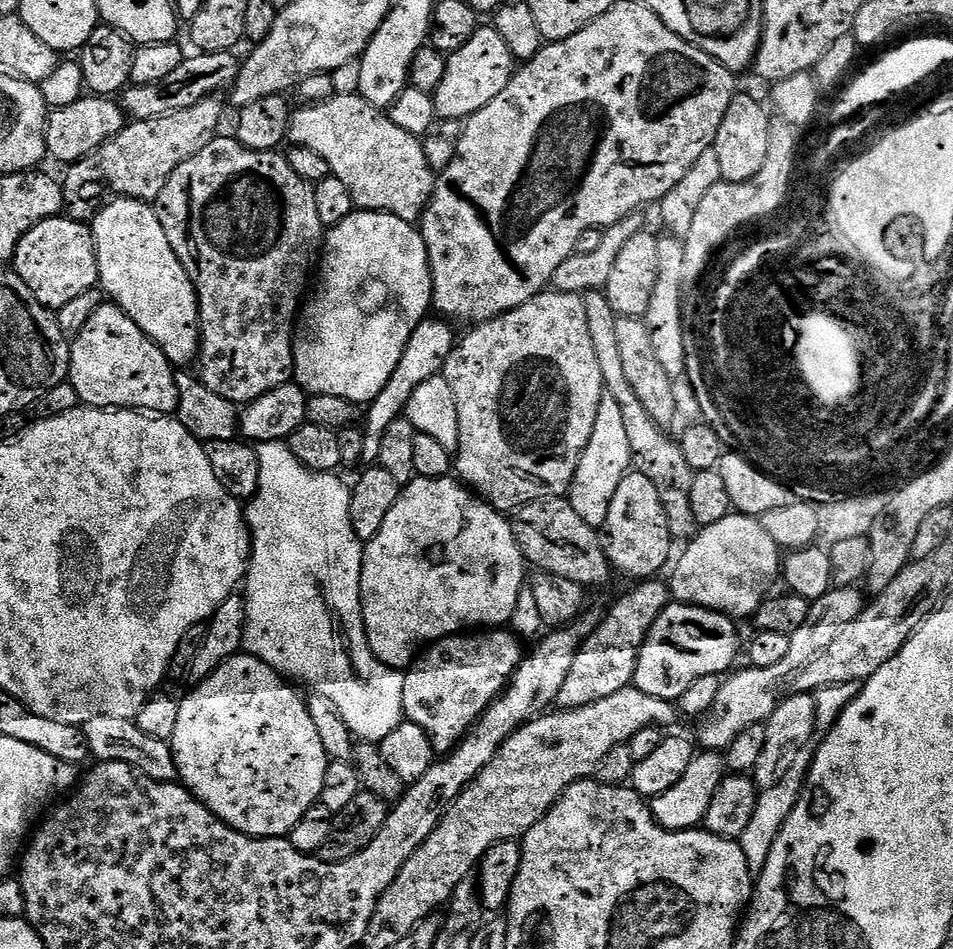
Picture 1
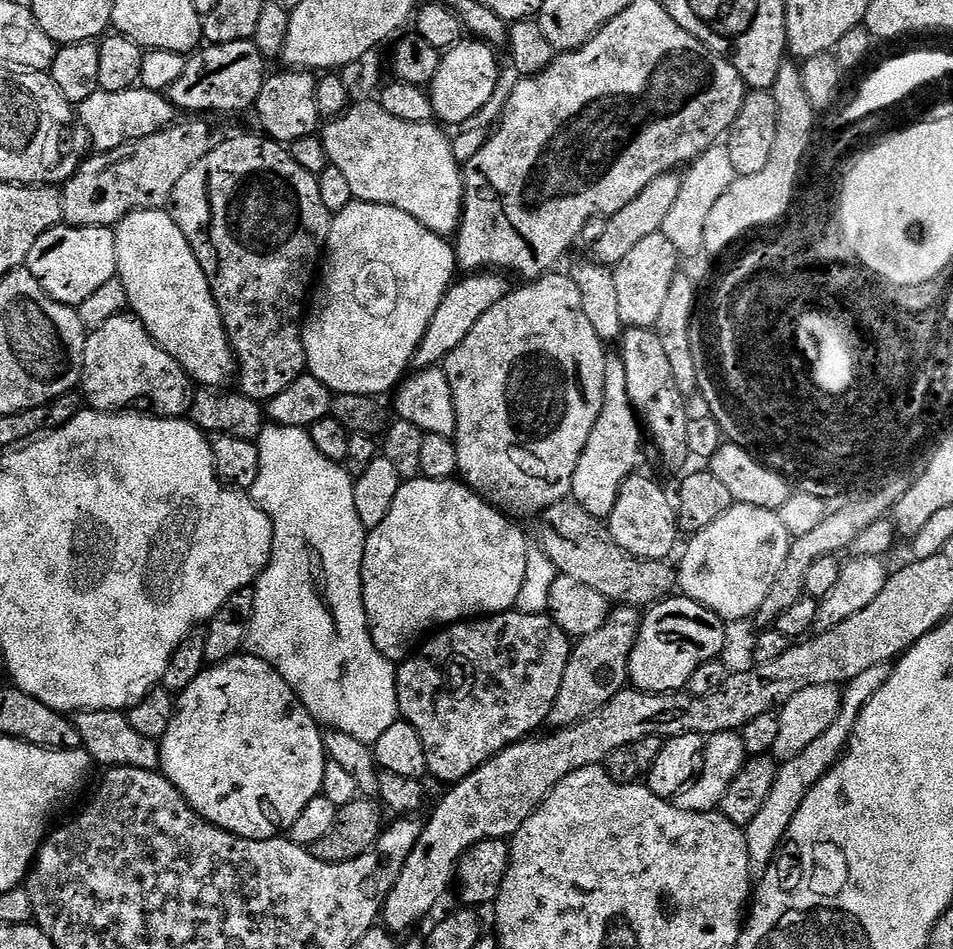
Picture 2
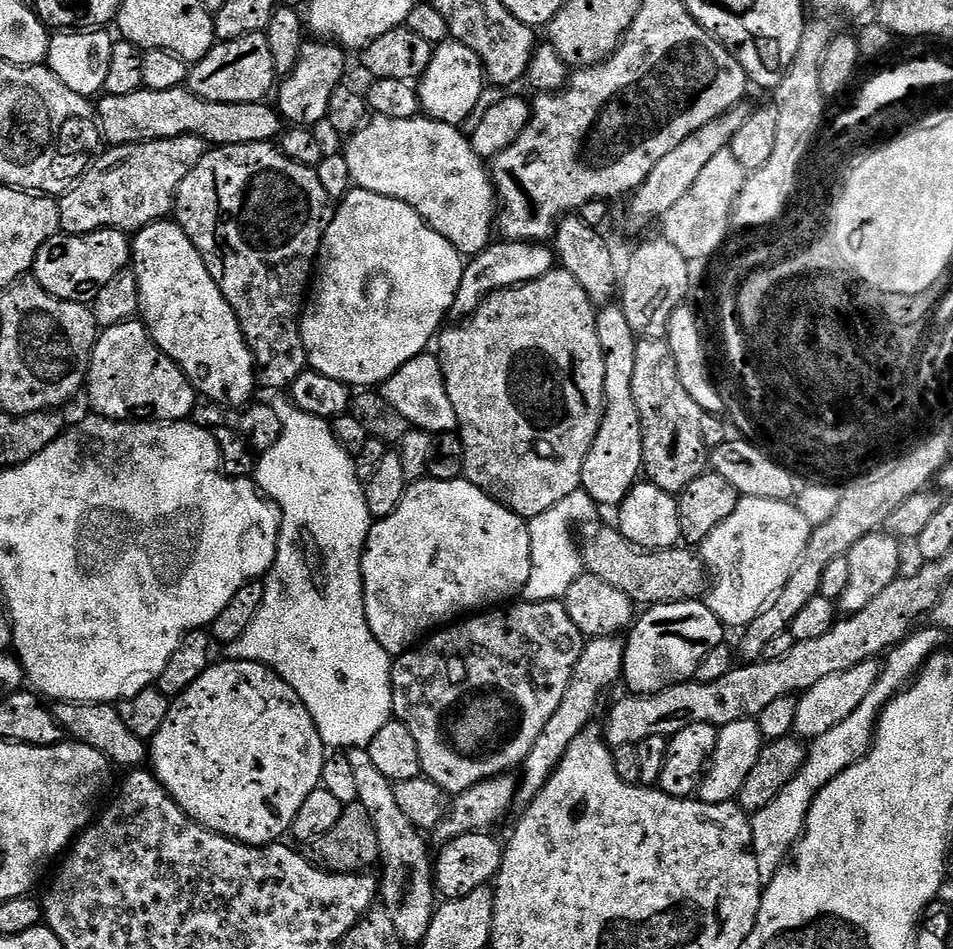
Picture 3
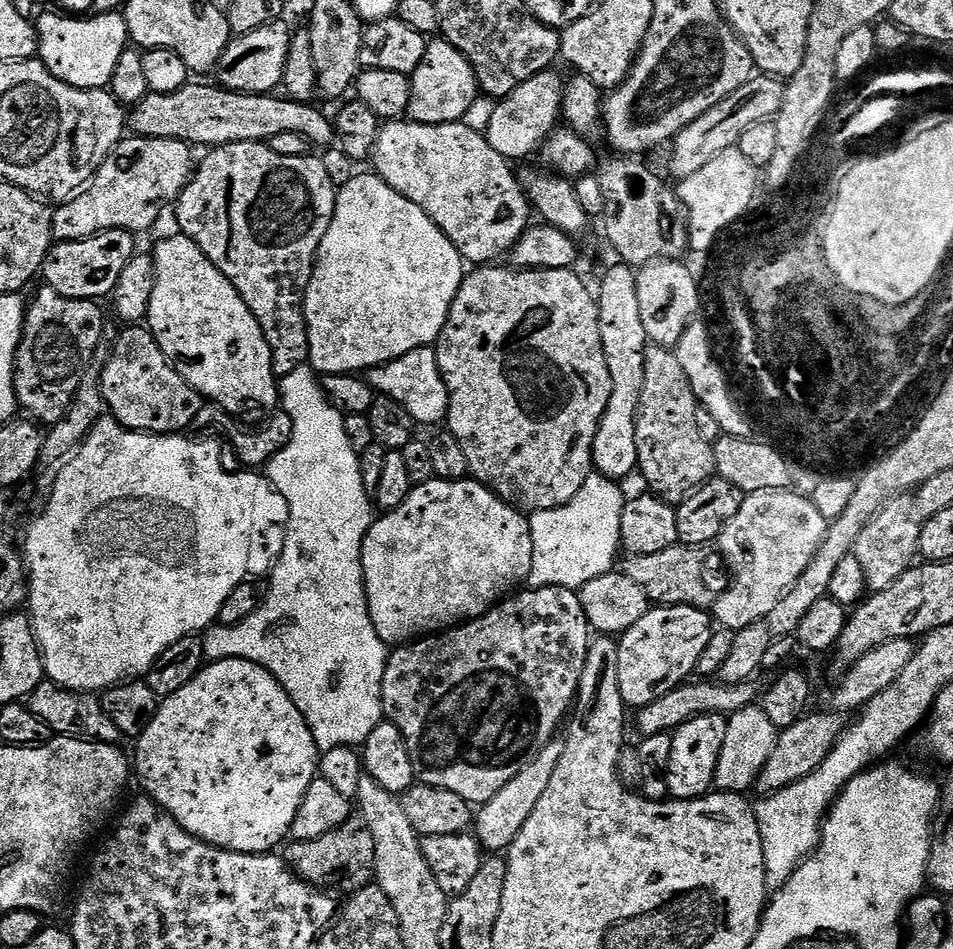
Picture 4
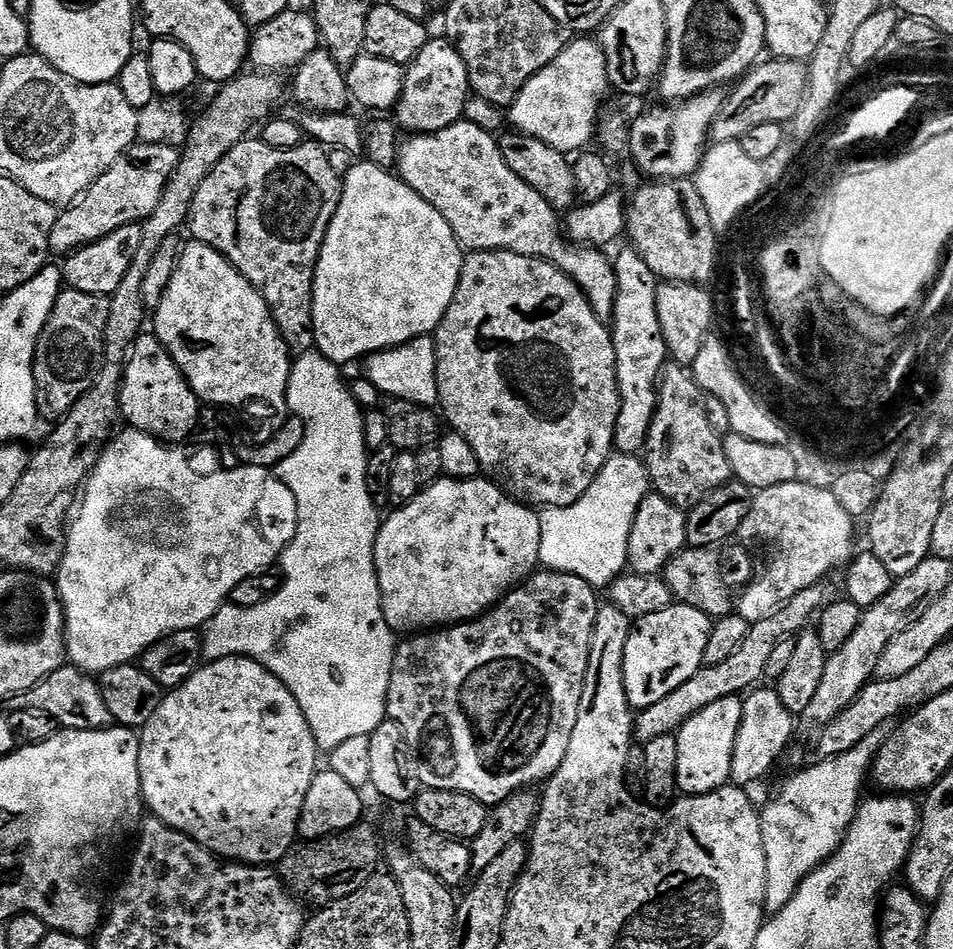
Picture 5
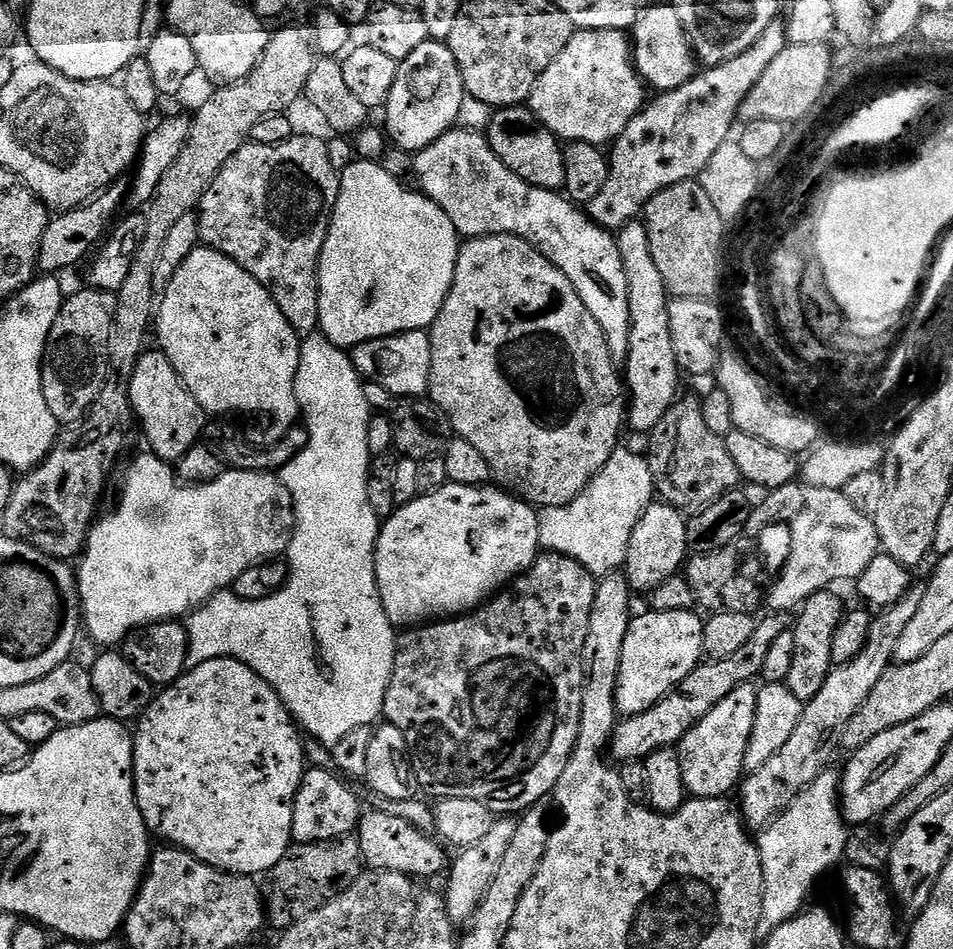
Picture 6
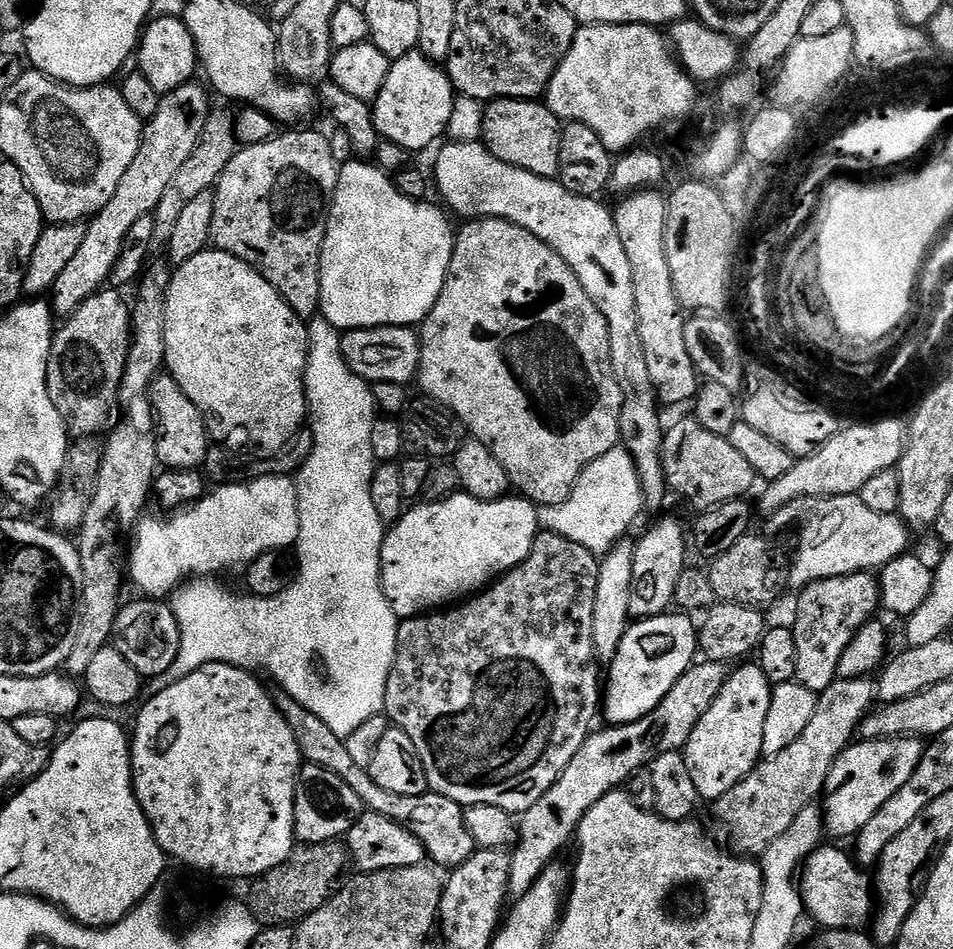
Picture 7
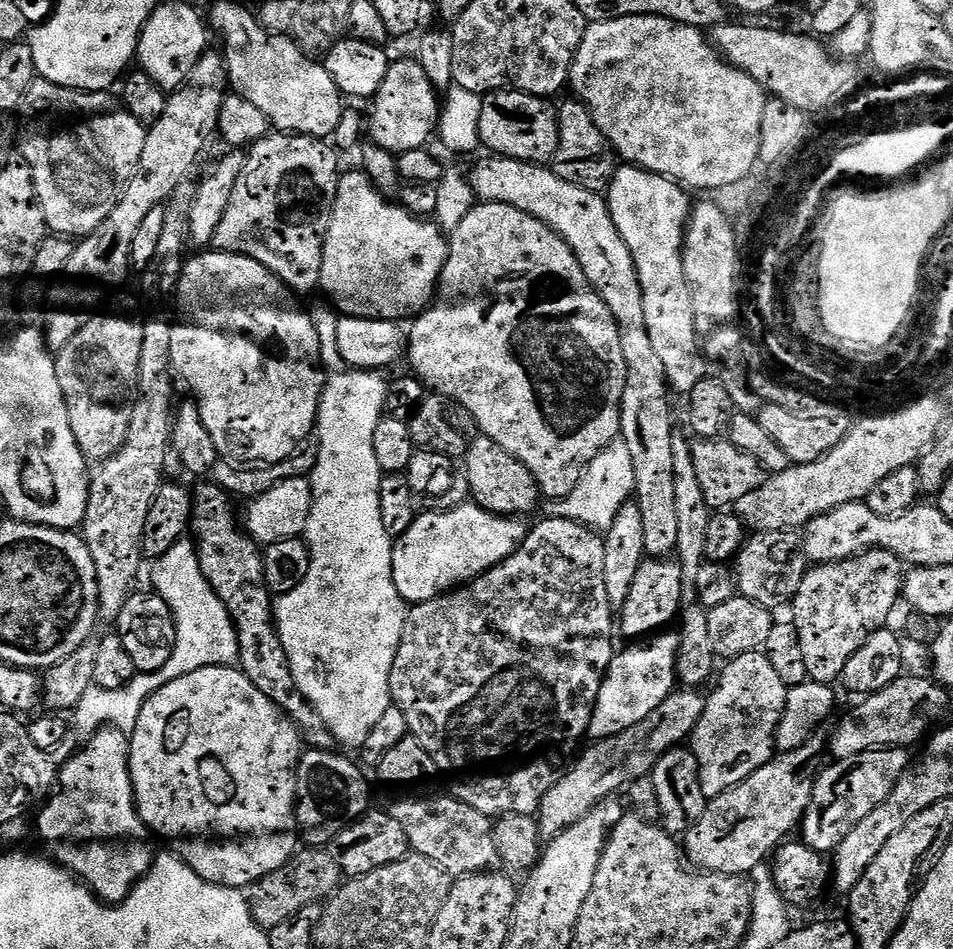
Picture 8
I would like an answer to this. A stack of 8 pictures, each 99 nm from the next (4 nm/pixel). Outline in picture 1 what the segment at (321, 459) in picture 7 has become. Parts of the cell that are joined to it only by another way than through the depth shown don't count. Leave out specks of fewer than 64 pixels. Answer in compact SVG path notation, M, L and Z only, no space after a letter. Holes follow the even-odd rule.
M283 440L261 443L256 448L256 453L260 459L258 490L256 495L246 504L246 519L252 533L252 558L248 561L246 573L248 592L246 591L246 630L244 631L243 651L247 655L266 662L266 666L270 666L289 681L301 680L302 683L309 684L312 690L315 690L319 695L330 698L334 710L338 710L342 722L346 722L346 726L357 741L379 745L380 741L386 738L386 734L390 734L390 730L394 730L399 724L405 723L404 707L402 706L404 672L395 668L387 668L380 663L373 652L368 649L368 640L364 637L364 619L360 605L360 579L362 578L362 562L364 561L364 544L356 537L350 526L349 510L352 493L349 485L347 483L344 485L339 480L339 475L310 470L305 464L300 463L300 459L288 449L287 443Z

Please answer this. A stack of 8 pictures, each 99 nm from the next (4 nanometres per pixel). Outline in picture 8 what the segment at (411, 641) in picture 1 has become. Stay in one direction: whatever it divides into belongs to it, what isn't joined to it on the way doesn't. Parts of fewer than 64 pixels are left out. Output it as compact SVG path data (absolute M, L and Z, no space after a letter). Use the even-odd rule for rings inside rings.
M471 502L459 504L452 506L457 508L417 515L406 534L395 537L392 577L405 605L421 604L468 583L505 560L523 542L526 531L523 519L495 516Z

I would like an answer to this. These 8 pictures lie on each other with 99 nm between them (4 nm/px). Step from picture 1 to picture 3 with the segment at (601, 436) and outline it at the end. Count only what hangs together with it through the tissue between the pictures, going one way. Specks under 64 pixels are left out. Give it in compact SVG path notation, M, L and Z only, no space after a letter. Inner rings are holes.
M619 303L603 305L596 313L598 326L598 343L602 345L602 362L606 362L606 382L604 383L604 417L600 420L598 434L592 443L590 454L586 454L586 462L582 462L580 488L596 501L597 505L615 509L630 494L630 490L641 479L644 466L642 454L642 422L638 414L638 406L634 402L634 350L638 339L636 331L626 320L626 314Z

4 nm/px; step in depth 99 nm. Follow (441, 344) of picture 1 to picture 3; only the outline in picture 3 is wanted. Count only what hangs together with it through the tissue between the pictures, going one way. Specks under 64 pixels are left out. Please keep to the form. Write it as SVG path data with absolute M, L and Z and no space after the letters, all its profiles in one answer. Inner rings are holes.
M505 239L493 242L486 250L482 250L465 263L462 282L458 282L458 294L452 303L451 315L460 316L456 318L470 318L490 293L503 288L513 288L526 282L534 282L550 274L557 264L555 251L547 243Z

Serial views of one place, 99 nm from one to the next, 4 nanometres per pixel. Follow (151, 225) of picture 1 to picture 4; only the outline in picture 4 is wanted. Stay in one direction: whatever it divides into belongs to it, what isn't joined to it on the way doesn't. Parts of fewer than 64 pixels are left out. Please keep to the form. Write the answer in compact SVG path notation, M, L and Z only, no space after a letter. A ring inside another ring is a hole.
M175 234L164 240L154 251L156 281L154 294L150 294L150 310L146 327L158 342L162 354L166 354L182 378L200 393L205 401L213 400L225 408L232 418L244 422L263 422L280 408L278 377L272 369L272 347L268 345L258 324L258 318L250 310L235 284L223 276L206 258L203 250L189 236Z

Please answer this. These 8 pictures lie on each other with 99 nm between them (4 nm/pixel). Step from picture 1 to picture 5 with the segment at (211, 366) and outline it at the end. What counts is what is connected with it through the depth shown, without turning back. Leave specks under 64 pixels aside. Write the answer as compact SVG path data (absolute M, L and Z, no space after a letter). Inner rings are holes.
M245 138L241 144L234 146L234 150L227 152L222 158L222 162L218 162L218 166L214 166L214 170L206 178L206 182L202 182L202 186L198 186L198 194L194 194L194 202L190 202L190 214L186 221L186 228L187 231L192 231L190 234L192 240L201 240L206 246L219 248L220 253L260 291L266 306L270 306L272 317L280 331L280 337L286 342L289 353L310 352L314 348L312 338L312 279L316 273L316 263L320 257L320 247L326 238L326 230L338 210L342 177L334 174L333 168L330 167L327 151L315 142L303 142L292 149L275 149L274 146L264 144L260 138L252 139Z

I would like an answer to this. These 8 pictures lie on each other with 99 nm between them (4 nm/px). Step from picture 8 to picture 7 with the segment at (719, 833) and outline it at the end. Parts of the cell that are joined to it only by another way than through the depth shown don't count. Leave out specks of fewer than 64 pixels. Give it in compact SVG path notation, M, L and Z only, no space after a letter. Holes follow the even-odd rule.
M866 676L853 680L838 678L826 691L819 693L814 718L810 718L806 730L802 730L802 734L794 738L794 742L790 742L790 746L786 746L782 754L761 759L755 770L746 778L742 778L742 782L738 782L734 790L722 794L722 798L715 801L716 820L720 823L721 834L724 835L723 843L733 853L745 858L763 857L764 851L772 845L774 838L782 838L782 834L790 830L794 818L798 818L798 814L802 814L802 810L806 810L808 804L821 799L834 762L848 749L848 745L853 743L861 721L873 711L877 700L876 680Z

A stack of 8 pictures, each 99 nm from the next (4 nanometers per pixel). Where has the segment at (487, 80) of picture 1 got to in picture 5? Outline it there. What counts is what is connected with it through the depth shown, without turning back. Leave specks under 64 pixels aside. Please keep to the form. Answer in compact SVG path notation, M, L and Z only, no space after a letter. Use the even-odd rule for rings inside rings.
M447 38L439 39L429 39L427 46L413 58L411 64L407 65L404 73L402 98L396 103L394 120L405 133L419 134L422 132L437 132L443 128L448 128L451 124L461 123L464 115L464 107L470 98L466 62L462 62L458 50Z

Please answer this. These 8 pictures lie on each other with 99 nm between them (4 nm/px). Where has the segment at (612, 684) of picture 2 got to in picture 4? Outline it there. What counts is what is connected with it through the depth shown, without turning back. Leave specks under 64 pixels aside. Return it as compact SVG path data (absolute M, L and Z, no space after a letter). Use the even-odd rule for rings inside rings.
M557 738L551 740L542 751L531 760L494 798L490 798L485 804L479 805L478 811L474 816L474 835L480 842L481 848L488 854L503 853L518 838L522 826L530 819L530 814L534 814L534 806L538 806L543 792L548 788L550 778L554 778L554 770L558 770L558 762L562 762L562 750L564 740Z

